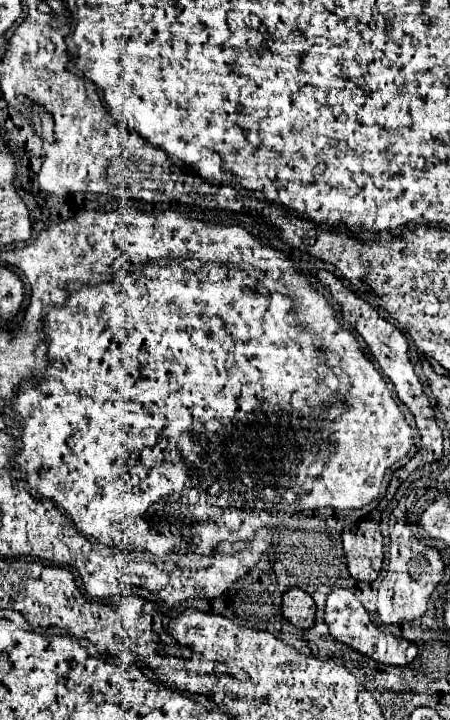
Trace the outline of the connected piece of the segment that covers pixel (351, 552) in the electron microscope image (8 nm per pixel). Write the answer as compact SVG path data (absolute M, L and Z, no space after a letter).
M366 521L360 527L348 527L342 533L342 545L352 579L372 583L382 569L382 535L378 521Z

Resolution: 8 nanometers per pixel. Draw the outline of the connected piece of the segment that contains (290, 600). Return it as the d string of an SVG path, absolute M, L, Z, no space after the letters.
M290 589L284 593L284 603L282 603L284 617L302 617L302 611L308 611L308 607L312 607L314 613L314 599L306 591Z

